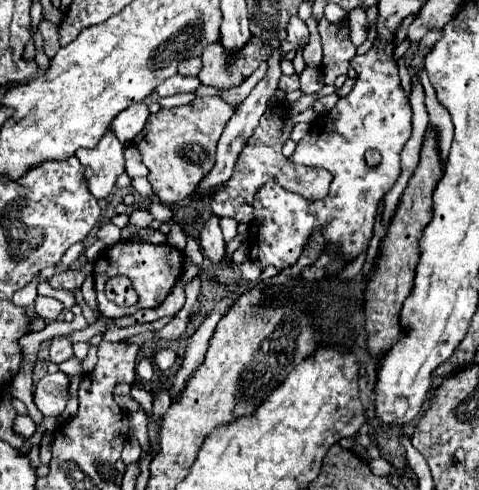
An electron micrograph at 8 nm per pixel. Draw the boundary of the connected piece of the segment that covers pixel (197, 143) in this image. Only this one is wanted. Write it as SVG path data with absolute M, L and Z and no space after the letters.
M195 97L193 103L161 109L149 117L147 129L133 141L149 167L149 183L161 203L177 203L189 197L199 181L215 165L217 141L235 109L221 97Z

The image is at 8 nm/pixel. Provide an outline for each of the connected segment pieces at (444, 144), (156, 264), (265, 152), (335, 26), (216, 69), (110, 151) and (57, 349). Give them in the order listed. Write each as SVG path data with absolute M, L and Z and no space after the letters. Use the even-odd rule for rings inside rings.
M425 67L420 72L419 79L424 89L424 104L427 113L429 113L431 125L439 131L439 157L441 157L441 165L445 165L445 159L449 155L449 147L451 147L451 141L453 141L453 123L451 123L449 111L437 101L435 89L431 87Z
M117 241L115 245L109 245L105 247L97 259L95 259L95 265L93 265L93 279L95 279L95 291L97 291L97 303L99 303L99 313L103 317L109 317L109 319L117 319L117 317L125 317L125 315L131 315L139 309L145 309L145 307L159 307L165 297L171 293L171 289L175 287L179 275L183 273L183 251L179 251L177 247L169 245L169 243L161 243L161 245L153 245L153 243L143 243L143 241ZM115 275L127 275L139 295L139 303L133 305L133 307L119 307L115 305L113 301L109 301L105 297L105 283L115 277Z
M269 101L267 103L267 111L259 121L259 127L255 127L253 135L247 139L245 147L241 149L237 161L235 161L235 169L229 181L223 183L221 189L215 189L211 195L211 209L215 215L219 217L233 217L239 223L251 223L253 221L253 197L257 193L257 189L267 183L269 179L277 179L277 183L289 191L295 191L307 199L323 199L329 191L329 183L331 183L331 173L327 169L313 169L313 167L305 167L305 165L293 165L289 159L283 157L281 147L285 145L285 141L291 135L291 129L299 123L299 121L313 121L315 119L315 111L305 111L301 115L289 115L283 113L283 109L279 111L279 117L273 117L277 111L277 103Z
M327 19L319 21L319 35L321 35L321 47L323 47L323 59L321 59L321 71L327 85L333 85L333 81L339 75L345 75L349 71L349 61L355 57L357 47L351 43L351 39L341 39L339 31L347 25L341 23L329 23Z
M255 35L243 49L235 51L235 55L229 55L227 49L223 49L221 41L211 43L201 55L203 69L199 71L199 81L215 89L239 87L261 65L261 61L271 55L271 51L271 45L263 43Z
M107 131L93 149L75 151L75 157L83 167L87 187L95 199L105 199L113 191L117 177L125 171L123 145L111 131Z
M57 335L51 339L51 349L49 349L49 357L53 363L63 363L69 357L73 357L73 345L69 341L67 335Z

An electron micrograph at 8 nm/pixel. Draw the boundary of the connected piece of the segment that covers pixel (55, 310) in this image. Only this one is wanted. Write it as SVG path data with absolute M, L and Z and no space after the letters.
M37 297L35 299L35 313L45 321L55 321L63 313L63 303L53 297Z

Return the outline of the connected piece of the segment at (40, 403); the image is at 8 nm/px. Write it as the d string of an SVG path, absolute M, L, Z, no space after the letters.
M61 371L53 375L47 373L35 385L35 393L33 393L33 401L37 409L43 415L53 415L53 417L59 417L63 413L67 397L69 397L69 377Z

